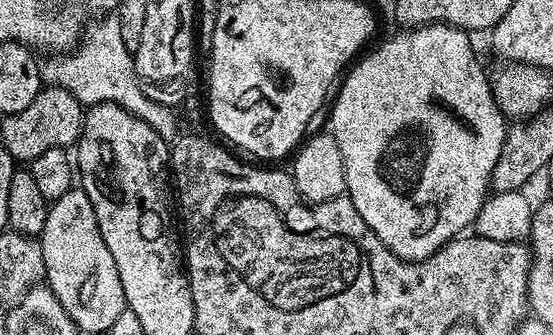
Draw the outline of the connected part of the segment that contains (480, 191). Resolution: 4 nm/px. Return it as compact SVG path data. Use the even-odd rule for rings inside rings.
M427 23L424 27L403 29L398 33L400 35L385 40L376 51L368 50L342 76L337 87L337 94L334 96L335 104L333 104L334 99L330 104L332 107L329 131L335 136L337 149L341 149L341 157L345 161L345 181L347 182L345 194L353 201L357 213L365 217L365 225L369 225L369 229L373 229L373 233L377 233L382 243L393 253L397 253L397 257L408 261L422 261L430 259L450 239L464 234L474 224L477 213L489 194L491 174L501 155L509 123L495 105L488 72L486 70L483 72L483 67L479 64L474 49L471 48L472 36L468 32L461 31L458 27L451 27L447 23Z

